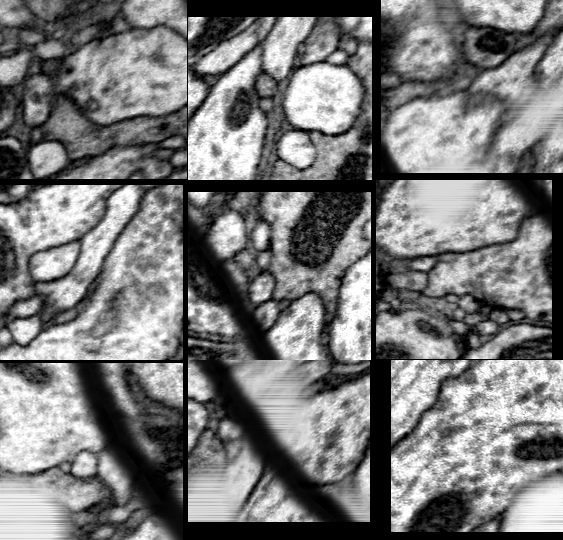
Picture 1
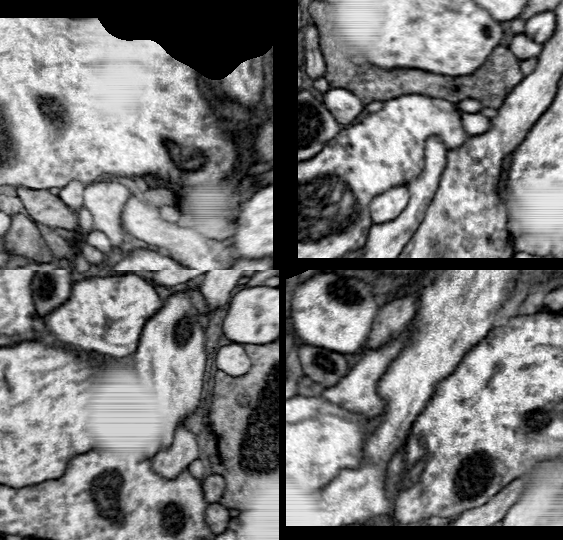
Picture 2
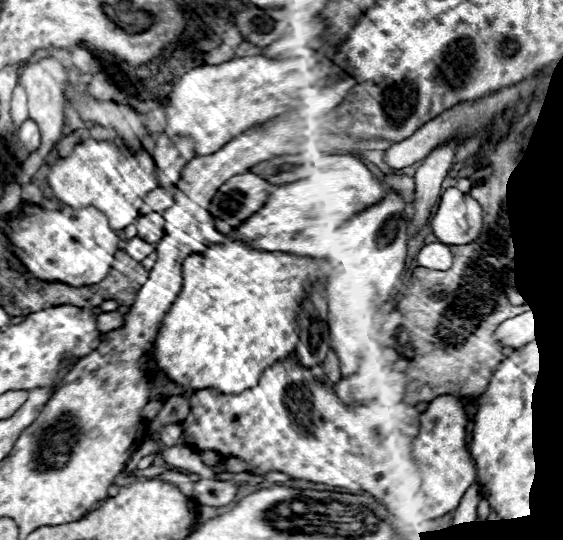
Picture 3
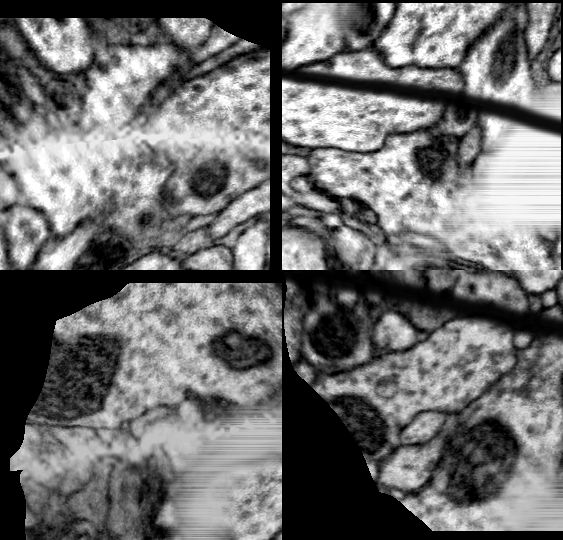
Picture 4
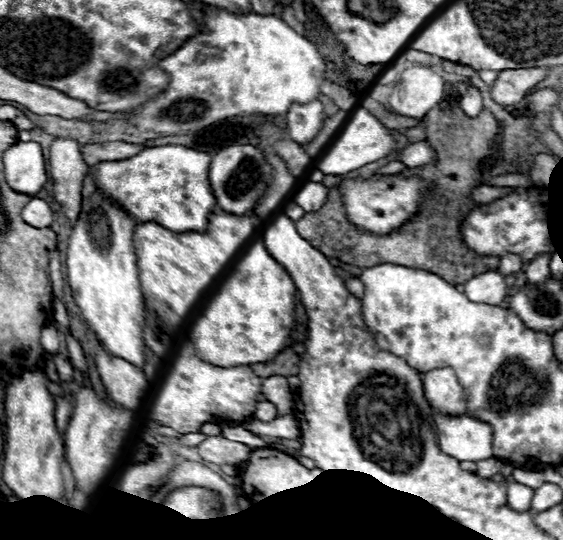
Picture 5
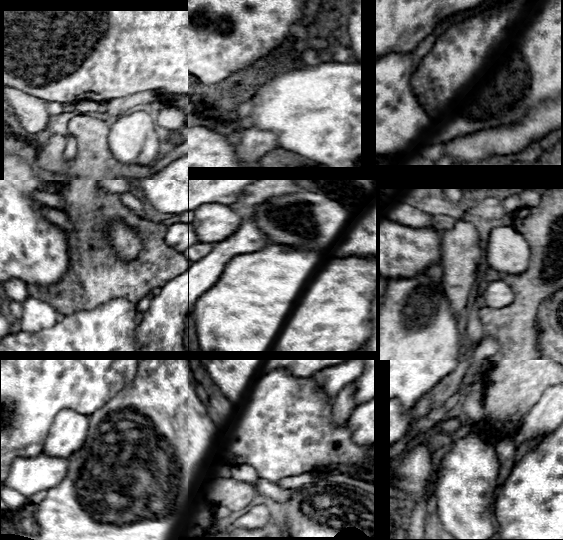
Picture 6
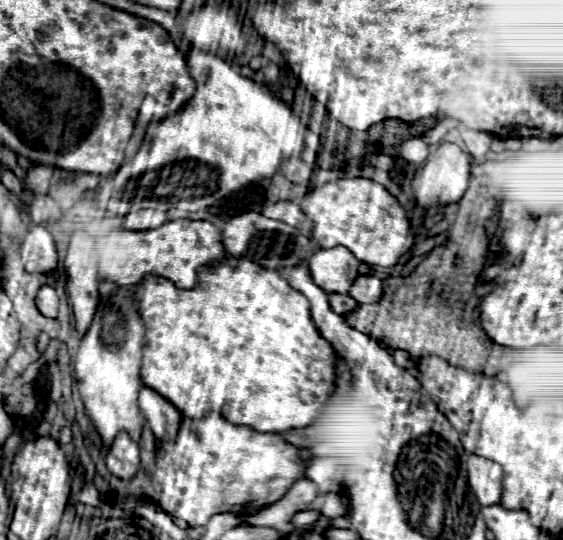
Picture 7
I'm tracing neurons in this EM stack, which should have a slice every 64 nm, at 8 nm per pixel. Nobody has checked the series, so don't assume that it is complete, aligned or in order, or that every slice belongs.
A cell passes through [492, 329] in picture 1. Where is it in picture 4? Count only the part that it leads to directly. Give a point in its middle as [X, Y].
[350, 249]

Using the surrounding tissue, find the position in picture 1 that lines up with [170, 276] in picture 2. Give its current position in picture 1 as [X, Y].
[224, 58]

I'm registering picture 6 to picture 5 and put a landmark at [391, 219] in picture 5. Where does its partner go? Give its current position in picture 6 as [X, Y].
[112, 254]

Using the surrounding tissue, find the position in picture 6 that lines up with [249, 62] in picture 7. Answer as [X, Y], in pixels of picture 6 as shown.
[345, 49]

